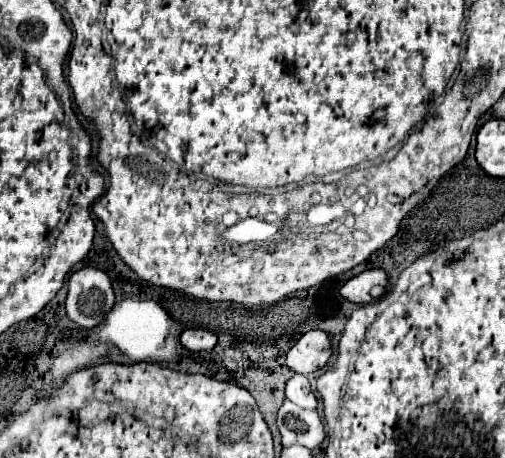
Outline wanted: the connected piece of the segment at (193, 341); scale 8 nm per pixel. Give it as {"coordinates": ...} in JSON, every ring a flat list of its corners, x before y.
{"coordinates":[[190,328,190,330,182,332,180,342,182,342,182,346,186,346,192,352,212,350,216,346,216,334,206,328]]}

